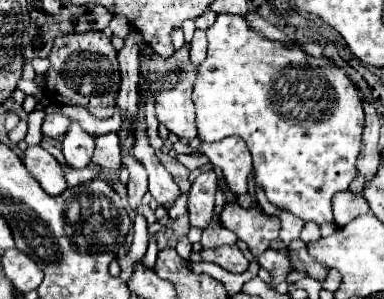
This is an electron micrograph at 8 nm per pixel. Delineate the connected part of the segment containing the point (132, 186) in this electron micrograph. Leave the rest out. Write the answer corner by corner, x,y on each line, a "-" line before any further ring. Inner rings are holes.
127,139
127,143
123,145
123,165
129,169
129,183
127,183
127,193
129,193
129,205
135,211
137,205
141,203
141,197
147,193
147,173
141,165
137,165
137,161
133,157
127,157
127,151
131,147
133,139

